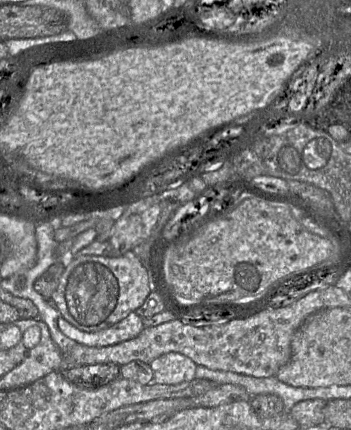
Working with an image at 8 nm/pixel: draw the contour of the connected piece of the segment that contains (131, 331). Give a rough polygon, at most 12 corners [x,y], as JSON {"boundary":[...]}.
{"boundary":[[135,311],[112,327],[81,331],[62,315],[57,323],[65,336],[90,347],[133,339],[145,327]]}

